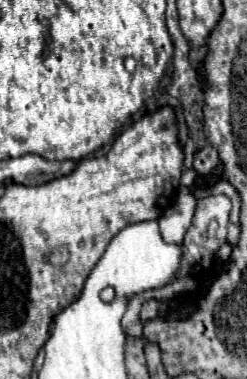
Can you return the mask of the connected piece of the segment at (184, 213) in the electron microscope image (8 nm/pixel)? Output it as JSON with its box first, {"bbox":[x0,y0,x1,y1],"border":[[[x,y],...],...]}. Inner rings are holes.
{"bbox":[158,187,196,243],"border":[[[180,187],[174,205],[158,219],[160,233],[166,243],[182,243],[188,225],[192,223],[196,211],[196,199],[188,187]]]}

